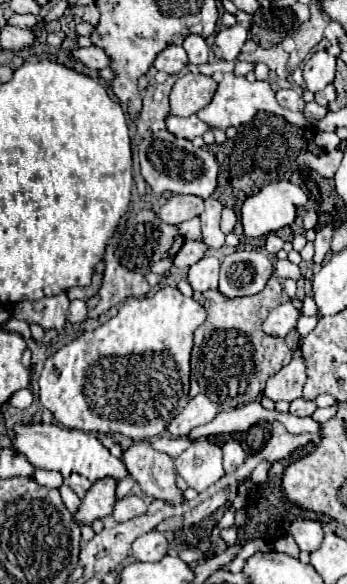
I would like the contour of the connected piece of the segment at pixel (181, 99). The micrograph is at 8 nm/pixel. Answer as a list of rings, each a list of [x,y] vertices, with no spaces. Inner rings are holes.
[[[186,73],[170,91],[170,115],[190,117],[210,103],[216,91],[216,81],[206,75]]]

